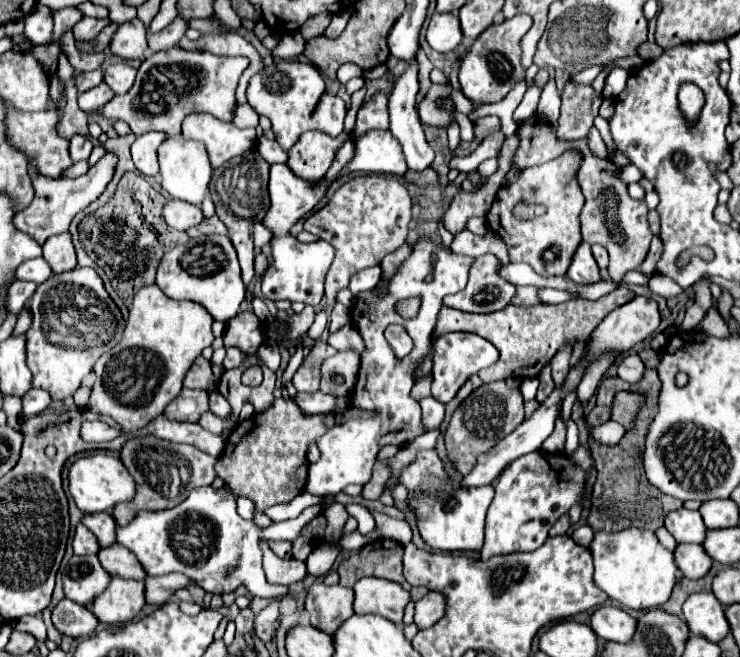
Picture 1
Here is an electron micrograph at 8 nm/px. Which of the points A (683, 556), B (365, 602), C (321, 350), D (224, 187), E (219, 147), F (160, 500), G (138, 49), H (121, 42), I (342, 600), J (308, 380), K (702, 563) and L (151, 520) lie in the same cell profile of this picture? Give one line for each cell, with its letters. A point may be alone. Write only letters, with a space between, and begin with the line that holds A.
A K
B
C J
D
E
F
G H
I
L

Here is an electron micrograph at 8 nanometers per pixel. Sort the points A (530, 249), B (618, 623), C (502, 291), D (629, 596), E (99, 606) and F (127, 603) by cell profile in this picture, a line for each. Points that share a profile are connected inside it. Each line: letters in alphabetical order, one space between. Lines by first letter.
A
B
C
D
E F

